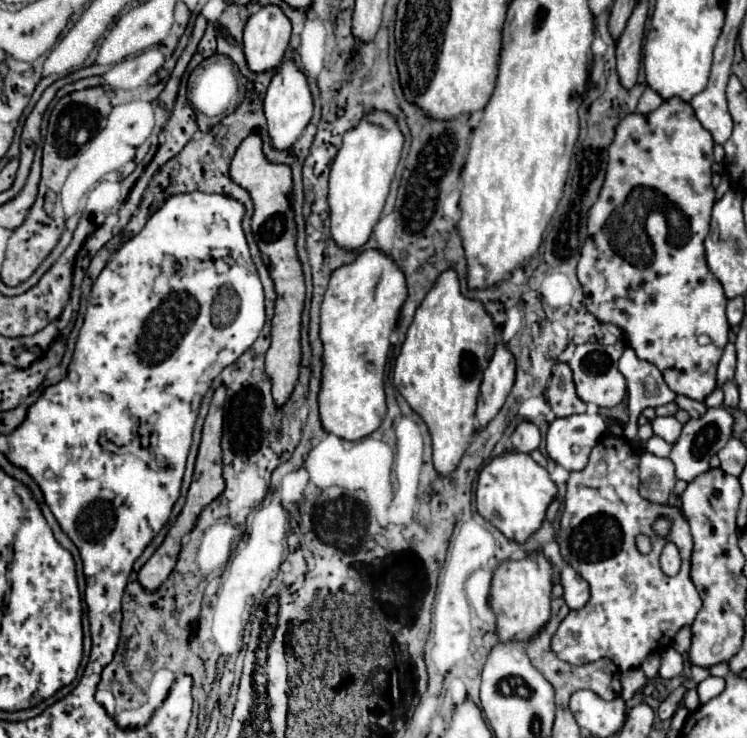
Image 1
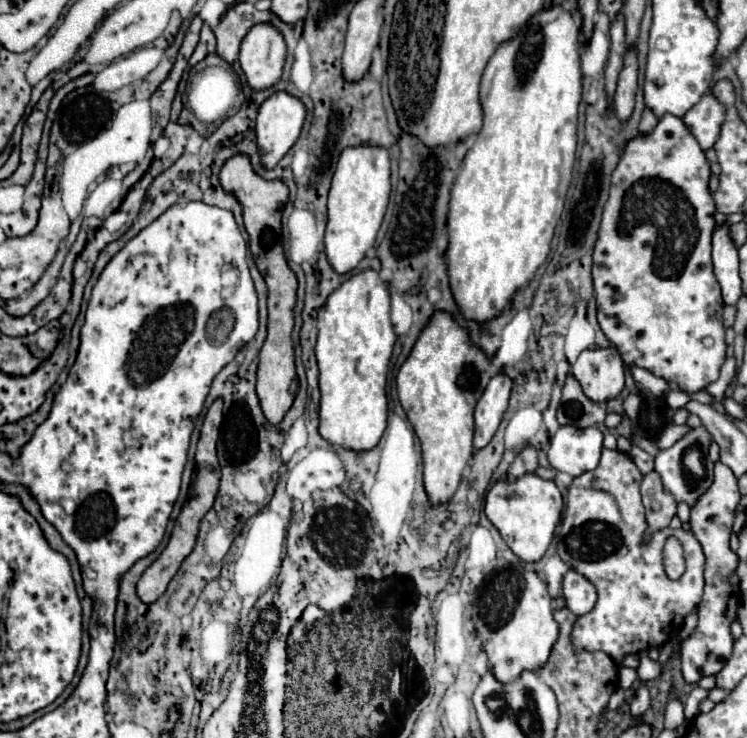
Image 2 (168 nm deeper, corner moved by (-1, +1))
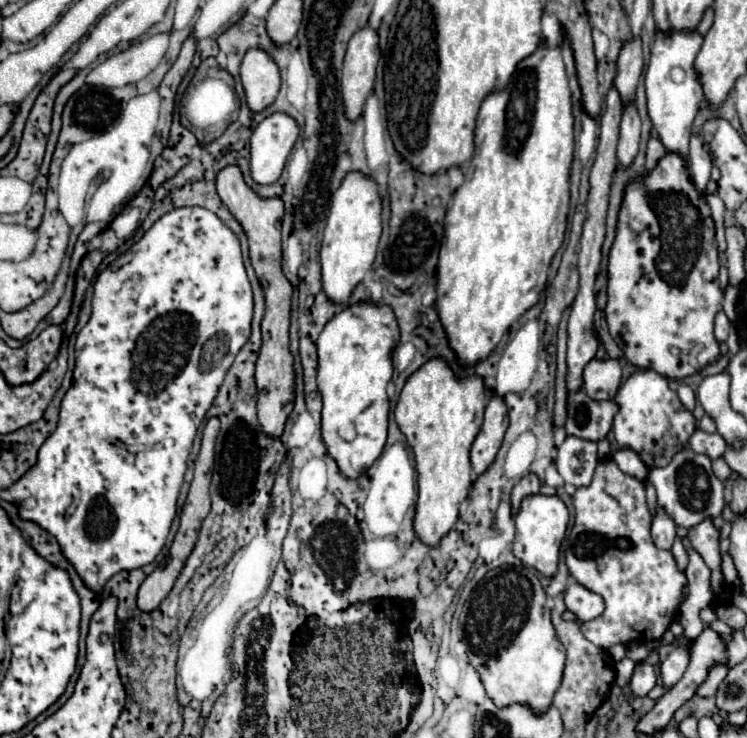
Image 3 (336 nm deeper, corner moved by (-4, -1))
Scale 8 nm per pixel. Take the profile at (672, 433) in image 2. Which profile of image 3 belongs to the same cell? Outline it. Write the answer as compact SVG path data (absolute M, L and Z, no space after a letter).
M694 430L694 434L690 436L688 440L690 448L694 452L700 452L700 454L706 454L708 458L716 460L724 454L726 450L726 440L720 436L720 434L708 434L708 432L702 432L702 430Z

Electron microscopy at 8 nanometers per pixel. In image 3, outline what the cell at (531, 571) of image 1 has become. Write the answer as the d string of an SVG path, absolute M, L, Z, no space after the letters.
M500 566L486 574L470 596L470 610L464 622L466 628L466 656L474 664L484 682L488 696L498 706L510 706L514 702L528 704L534 712L544 712L552 704L552 696L560 686L564 670L564 644L556 636L556 628L550 620L550 608L546 604L546 592L534 570L526 566Z

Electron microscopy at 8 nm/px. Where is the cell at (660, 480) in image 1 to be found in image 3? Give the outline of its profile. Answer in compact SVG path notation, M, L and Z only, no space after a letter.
M656 506L656 514L652 518L652 538L658 548L670 548L676 538L676 524L672 524L672 516L668 516L668 512L660 512L660 506Z

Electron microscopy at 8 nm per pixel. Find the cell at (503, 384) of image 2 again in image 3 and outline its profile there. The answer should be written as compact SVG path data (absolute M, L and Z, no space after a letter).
M492 392L490 402L484 412L484 424L470 450L470 460L472 460L472 468L476 474L482 474L492 464L502 444L506 428L508 428L508 408L504 404L504 398Z

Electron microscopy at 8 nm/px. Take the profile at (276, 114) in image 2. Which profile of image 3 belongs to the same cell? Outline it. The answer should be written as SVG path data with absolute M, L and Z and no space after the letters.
M284 112L266 116L250 138L250 172L258 184L274 184L300 134L296 120Z

